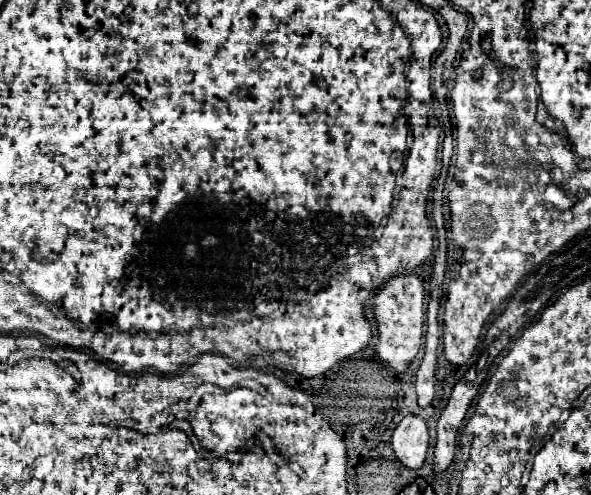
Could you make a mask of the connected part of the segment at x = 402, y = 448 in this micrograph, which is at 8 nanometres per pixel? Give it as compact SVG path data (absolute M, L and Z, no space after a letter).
M406 416L392 434L392 450L396 460L412 470L418 470L428 452L428 426L420 416Z

